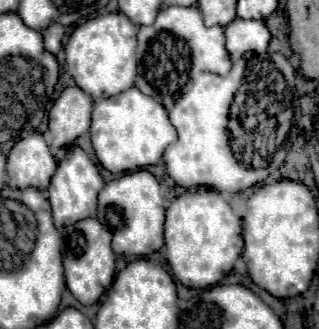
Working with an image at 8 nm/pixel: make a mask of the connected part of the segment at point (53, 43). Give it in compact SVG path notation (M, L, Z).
M52 24L50 28L44 28L42 30L42 36L44 36L44 46L48 52L52 54L58 54L60 48L62 48L62 38L64 38L64 26L60 24Z

